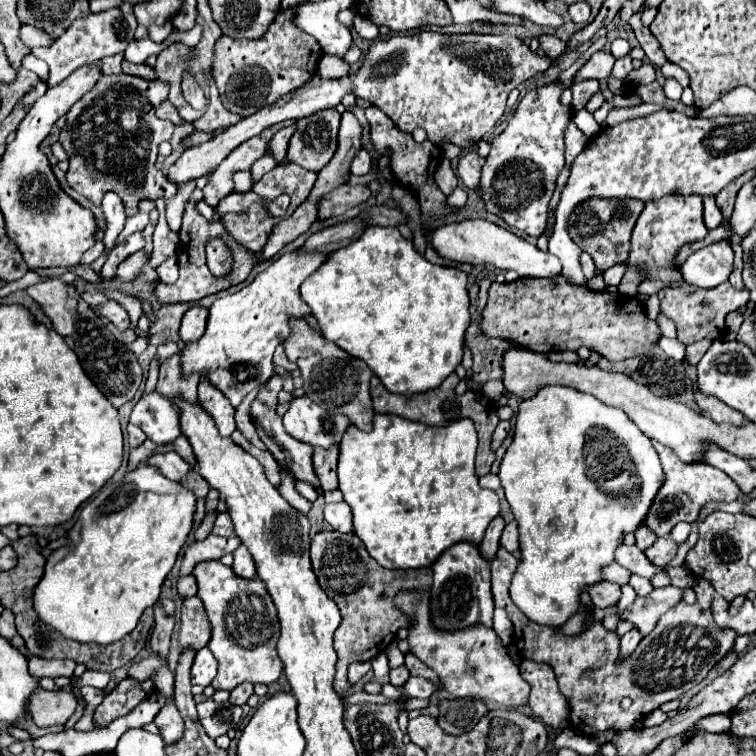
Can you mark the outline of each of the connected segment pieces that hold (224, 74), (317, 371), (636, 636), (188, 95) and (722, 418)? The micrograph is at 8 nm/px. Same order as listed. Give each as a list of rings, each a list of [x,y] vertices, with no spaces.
[[[296,6],[280,10],[268,32],[256,40],[234,40],[222,36],[214,46],[212,74],[220,90],[222,104],[240,116],[256,114],[260,108],[276,102],[278,98],[304,86],[314,74],[322,48],[316,38],[306,34],[294,24]]]
[[[290,316],[290,336],[282,342],[284,352],[290,362],[296,362],[304,380],[304,392],[316,404],[328,408],[328,412],[344,414],[360,430],[372,430],[372,402],[370,402],[370,378],[372,370],[358,358],[350,356],[336,344],[328,342],[320,332],[316,332],[306,320]]]
[[[630,630],[628,634],[624,634],[622,638],[620,638],[620,658],[624,660],[624,658],[628,658],[634,650],[636,650],[636,646],[638,646],[638,642],[640,642],[640,632],[638,630]]]
[[[184,74],[184,80],[182,80],[182,92],[184,92],[184,98],[186,102],[196,108],[196,110],[202,110],[206,106],[206,96],[202,92],[202,88],[192,80],[190,74]]]
[[[696,394],[696,404],[702,410],[702,416],[714,420],[716,424],[732,424],[732,426],[742,426],[744,424],[744,416],[740,412],[736,412],[734,408],[728,408],[724,402],[716,400],[714,396],[704,396],[704,394]]]

